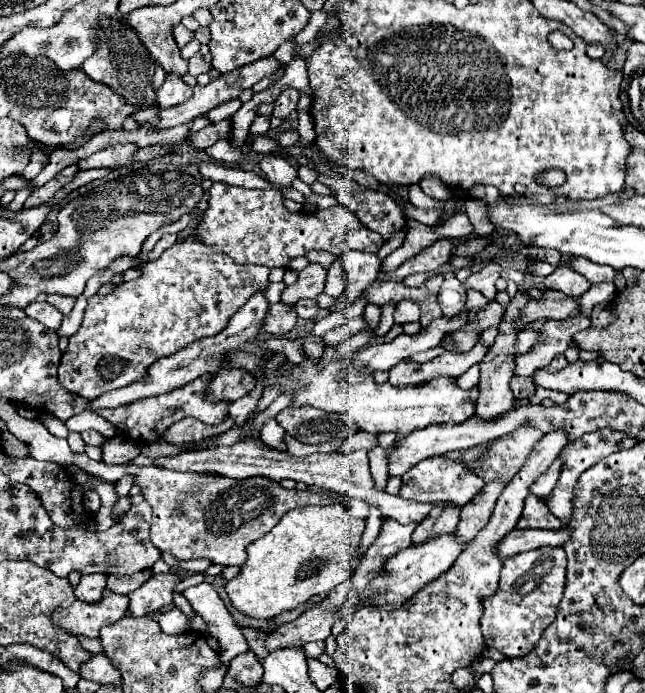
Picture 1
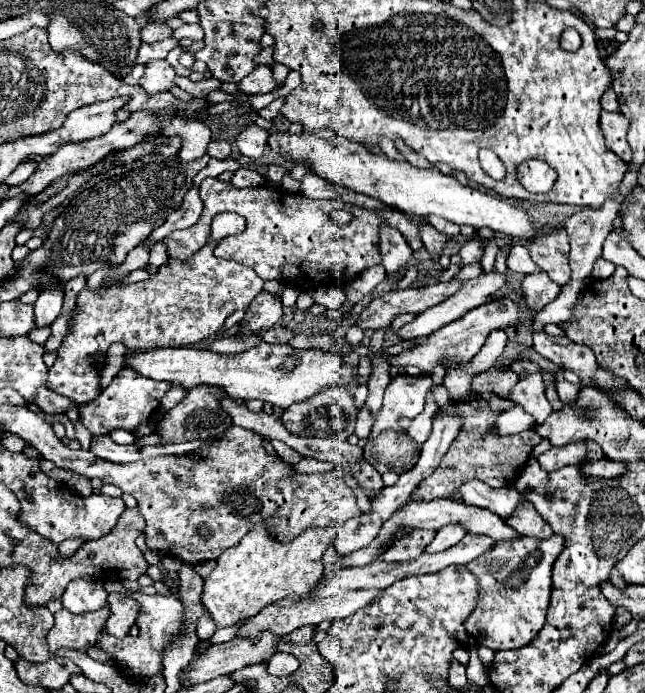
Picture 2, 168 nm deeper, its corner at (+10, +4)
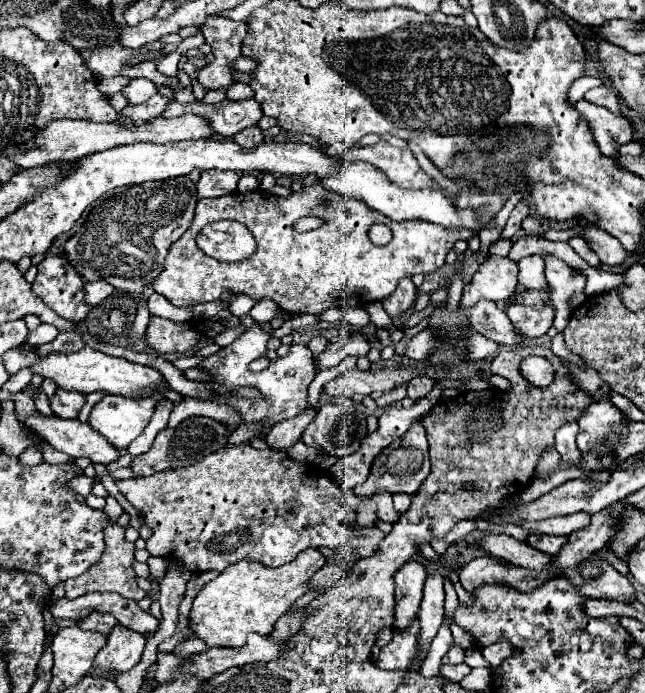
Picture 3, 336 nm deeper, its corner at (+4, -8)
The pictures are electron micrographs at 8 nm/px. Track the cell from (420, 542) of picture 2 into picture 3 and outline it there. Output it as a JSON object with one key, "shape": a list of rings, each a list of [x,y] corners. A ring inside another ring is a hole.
{"shape":[[[407,562],[395,572],[395,622],[393,628],[407,628],[419,612],[423,598],[425,566],[419,562]]]}

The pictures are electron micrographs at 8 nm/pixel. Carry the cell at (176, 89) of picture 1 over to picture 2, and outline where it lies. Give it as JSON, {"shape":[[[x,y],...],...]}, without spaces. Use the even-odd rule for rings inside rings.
{"shape":[[[153,60],[147,64],[145,76],[141,78],[139,84],[145,88],[149,96],[153,96],[157,92],[169,92],[175,86],[173,78],[175,78],[175,70],[167,60]]]}

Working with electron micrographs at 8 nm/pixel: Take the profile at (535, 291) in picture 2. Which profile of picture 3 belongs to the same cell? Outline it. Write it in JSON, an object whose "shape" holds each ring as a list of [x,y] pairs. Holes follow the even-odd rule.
{"shape":[[[513,304],[507,308],[507,316],[511,324],[515,326],[517,334],[521,334],[525,340],[531,340],[531,338],[539,338],[547,334],[547,330],[553,324],[555,310],[551,304],[547,304],[541,310],[523,306],[523,304]]]}

